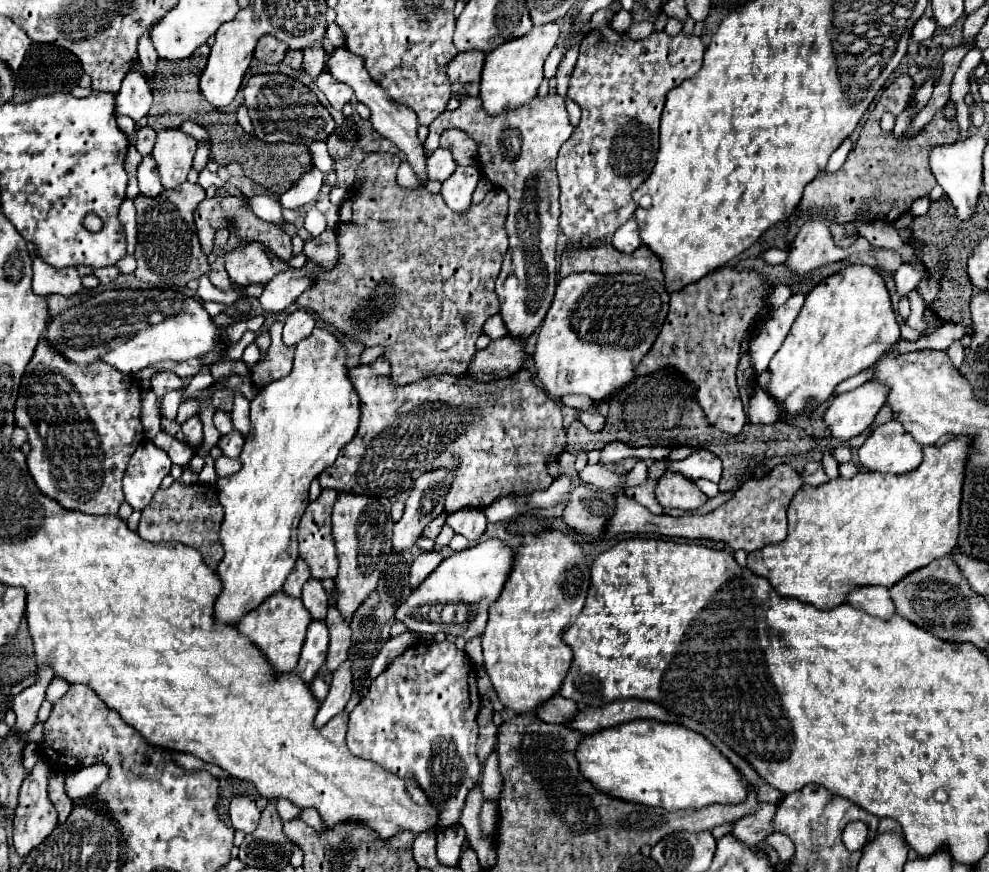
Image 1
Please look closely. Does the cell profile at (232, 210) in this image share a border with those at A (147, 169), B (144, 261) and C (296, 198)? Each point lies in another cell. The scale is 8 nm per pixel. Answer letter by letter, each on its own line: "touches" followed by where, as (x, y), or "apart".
A: apart
B: touches (195, 227)
C: apart

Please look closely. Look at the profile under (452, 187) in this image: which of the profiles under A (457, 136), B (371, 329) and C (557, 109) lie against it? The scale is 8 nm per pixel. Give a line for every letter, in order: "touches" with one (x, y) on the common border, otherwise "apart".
A: touches (466, 165)
B: touches (452, 208)
C: touches (479, 169)

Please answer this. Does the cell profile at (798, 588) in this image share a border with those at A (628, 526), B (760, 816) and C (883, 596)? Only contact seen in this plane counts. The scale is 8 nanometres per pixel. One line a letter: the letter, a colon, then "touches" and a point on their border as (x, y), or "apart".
A: touches (787, 526)
B: apart
C: touches (863, 585)

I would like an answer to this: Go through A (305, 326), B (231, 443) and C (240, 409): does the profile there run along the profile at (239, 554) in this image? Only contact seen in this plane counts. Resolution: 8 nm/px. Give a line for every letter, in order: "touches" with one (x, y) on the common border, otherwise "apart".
A: touches (306, 336)
B: touches (241, 449)
C: touches (249, 420)

